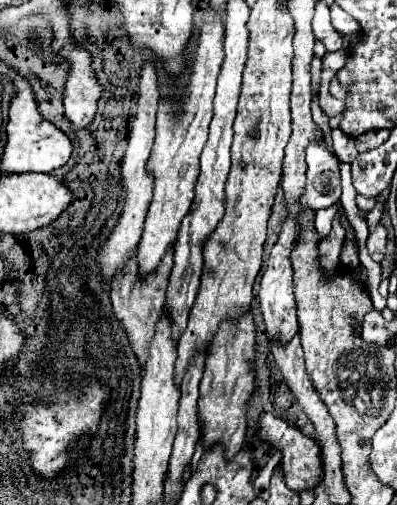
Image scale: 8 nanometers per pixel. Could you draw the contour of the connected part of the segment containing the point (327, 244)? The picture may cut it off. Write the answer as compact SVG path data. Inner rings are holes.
M340 207L332 221L330 234L319 244L320 261L323 269L327 273L327 280L331 280L337 273L334 269L338 268L339 256L345 239L345 230L339 221L342 211L343 208Z

